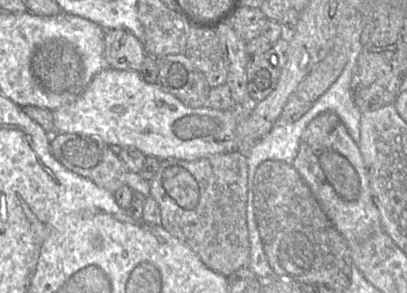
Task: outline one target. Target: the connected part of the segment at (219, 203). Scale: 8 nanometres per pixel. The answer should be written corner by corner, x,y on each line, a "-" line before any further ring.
245,152
214,154
195,161
161,160
158,171
149,182
149,196
156,200
161,212
161,226
189,246
209,269
227,277
239,268
248,266
248,163

